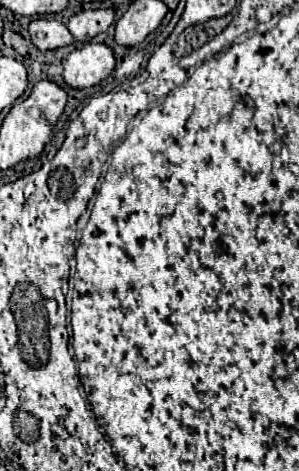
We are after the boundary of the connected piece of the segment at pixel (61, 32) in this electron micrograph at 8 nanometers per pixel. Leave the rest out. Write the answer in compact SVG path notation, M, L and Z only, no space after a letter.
M54 18L32 20L30 26L28 26L28 32L30 32L34 46L42 52L54 50L54 48L60 48L60 46L68 46L68 44L74 42L74 36L70 34L70 30Z

